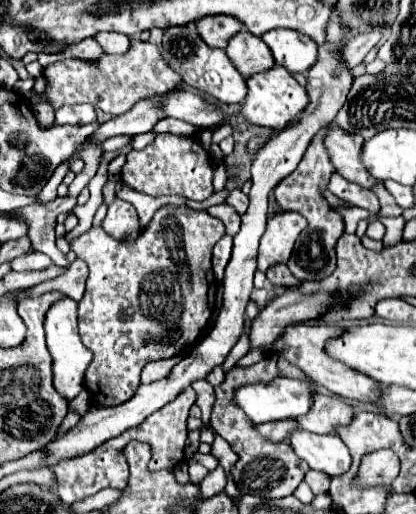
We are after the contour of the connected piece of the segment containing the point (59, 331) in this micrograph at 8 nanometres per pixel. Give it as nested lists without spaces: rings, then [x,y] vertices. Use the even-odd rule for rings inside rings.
[[[68,296],[56,300],[44,320],[44,330],[46,330],[46,342],[48,350],[54,358],[54,388],[68,400],[72,400],[82,388],[84,388],[84,370],[88,362],[92,360],[90,350],[82,344],[78,336],[78,322],[76,322],[76,302]]]

